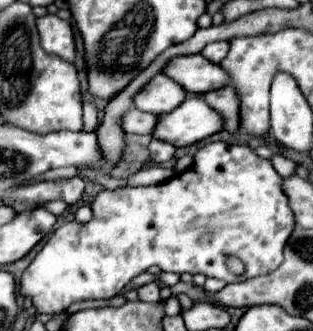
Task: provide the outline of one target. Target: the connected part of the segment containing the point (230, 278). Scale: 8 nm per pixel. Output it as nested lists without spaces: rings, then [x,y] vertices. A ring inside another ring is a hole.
[[[212,142],[200,148],[194,156],[194,164],[172,176],[170,180],[154,186],[136,186],[120,190],[102,190],[92,202],[90,222],[66,222],[54,230],[36,254],[32,264],[20,278],[20,294],[30,298],[36,314],[58,314],[64,312],[72,302],[78,300],[100,300],[120,294],[134,276],[146,272],[150,266],[160,266],[164,272],[190,272],[204,274],[208,278],[220,278],[224,282],[240,282],[274,272],[280,266],[282,250],[288,236],[294,230],[294,216],[288,208],[288,198],[282,192],[282,178],[270,164],[256,156],[248,146]],[[226,256],[238,256],[246,272],[234,276],[224,260]]]

